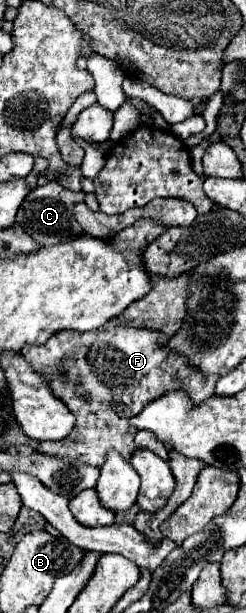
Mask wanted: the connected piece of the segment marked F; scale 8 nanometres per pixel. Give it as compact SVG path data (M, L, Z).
M114 327L110 331L86 331L86 333L62 331L62 333L56 333L54 337L50 337L48 343L44 343L44 345L26 345L22 349L24 359L36 369L36 373L40 373L42 377L46 377L50 381L54 395L60 397L68 405L72 415L76 417L74 431L68 437L64 437L62 441L58 441L54 445L42 443L38 447L38 453L44 453L50 457L80 459L82 463L100 469L106 461L104 457L106 457L108 449L116 449L124 459L130 459L132 453L138 449L134 445L136 429L130 425L130 419L134 415L138 415L150 401L154 401L174 389L186 391L188 397L192 399L192 403L202 403L204 399L212 397L218 375L210 375L210 377L202 375L200 371L188 367L186 359L180 355L172 355L172 359L168 359L166 343L168 343L168 337L164 337L158 331L134 329L134 327Z

